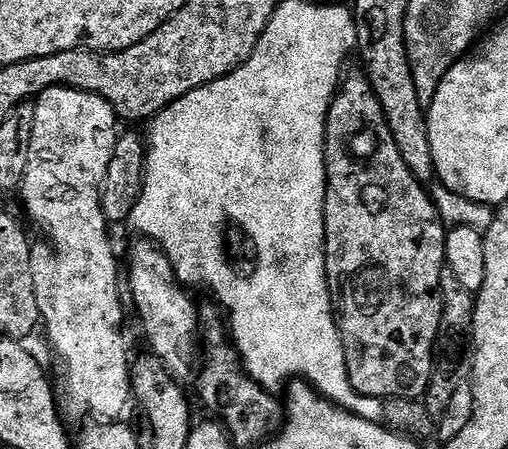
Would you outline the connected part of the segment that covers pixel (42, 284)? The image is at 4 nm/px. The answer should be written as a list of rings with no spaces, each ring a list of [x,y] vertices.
[[[56,85],[47,91],[40,93],[35,98],[35,131],[31,131],[31,151],[27,159],[27,171],[25,178],[19,186],[21,201],[25,204],[25,213],[33,220],[33,225],[49,240],[49,245],[33,245],[31,257],[32,285],[35,291],[36,303],[39,306],[43,329],[47,331],[47,337],[59,355],[65,369],[65,399],[63,411],[66,416],[77,417],[89,413],[98,413],[101,419],[121,419],[125,413],[128,401],[132,400],[132,368],[131,356],[127,353],[127,345],[123,335],[123,307],[119,299],[119,273],[117,271],[117,259],[113,255],[113,241],[109,238],[110,222],[106,221],[101,210],[101,195],[105,184],[105,176],[111,167],[113,152],[117,146],[119,136],[119,118],[116,111],[97,93],[88,93],[78,89],[70,89],[67,85]]]

